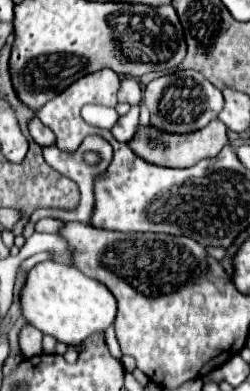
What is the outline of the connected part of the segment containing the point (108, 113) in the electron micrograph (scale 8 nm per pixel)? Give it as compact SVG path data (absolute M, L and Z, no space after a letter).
M85 105L81 109L81 115L89 125L95 125L101 129L111 129L119 117L113 107L105 107L105 105Z

